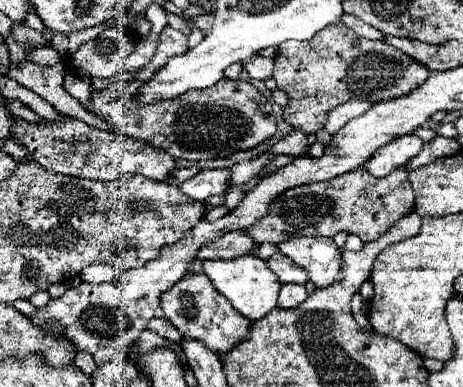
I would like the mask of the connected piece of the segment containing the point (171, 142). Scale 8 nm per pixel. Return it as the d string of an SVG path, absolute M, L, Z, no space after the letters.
M165 26L155 56L145 68L139 70L135 82L113 82L105 90L91 90L95 114L121 134L145 140L147 144L153 144L155 148L189 162L213 160L217 156L229 156L239 150L249 150L275 134L277 124L271 102L253 84L241 80L223 78L213 88L185 92L175 100L137 106L135 104L137 88L145 80L149 80L171 56L183 54L185 50L187 36L183 36L179 30L171 26Z

